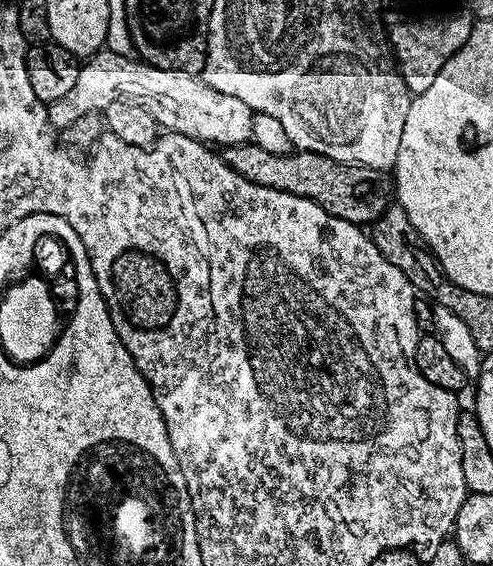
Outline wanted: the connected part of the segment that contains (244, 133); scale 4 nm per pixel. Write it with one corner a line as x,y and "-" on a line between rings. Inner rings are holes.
108,48
92,55
81,66
75,88
71,88
67,96
58,102
48,103
49,120
54,127
64,128
75,124
79,116
101,114
116,102
130,102
132,106
151,112
162,131
182,134
213,148
243,146
253,136
255,112
243,104
243,100
215,92
215,88
211,88
196,74
150,66
144,60
128,54
117,54

